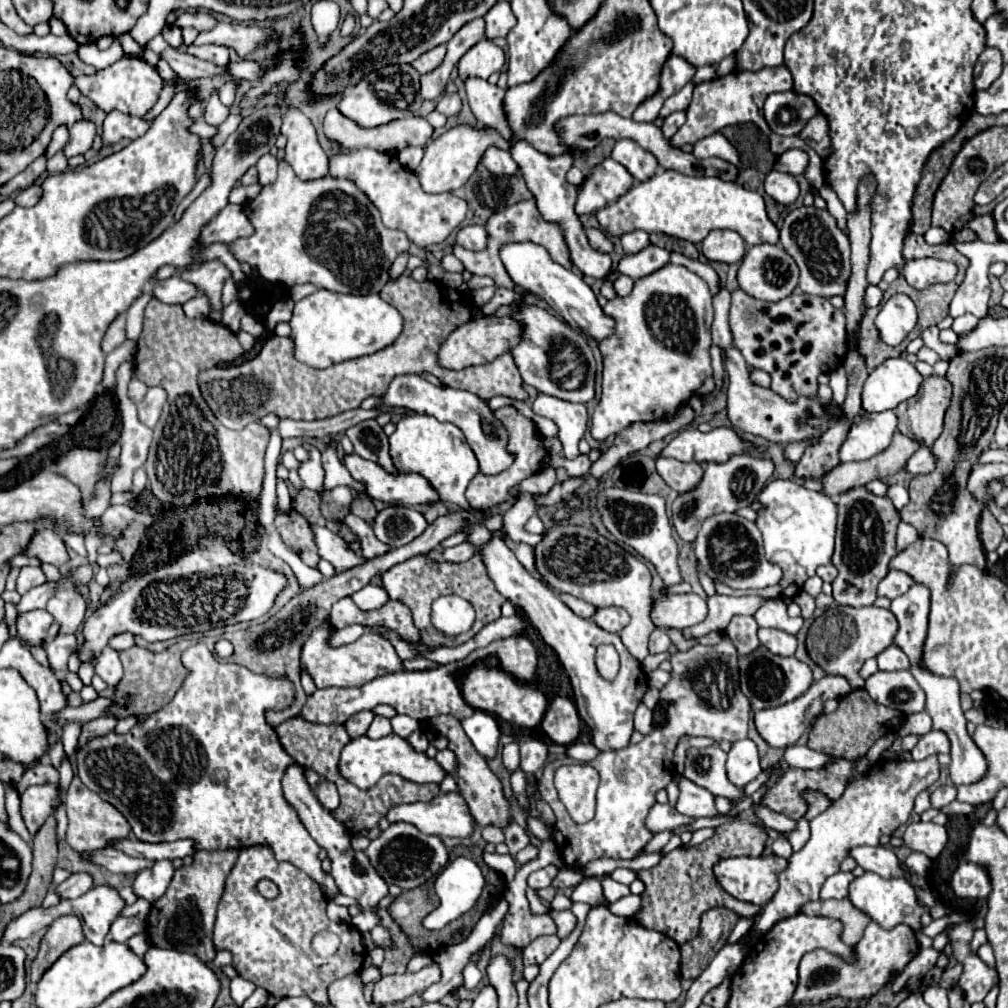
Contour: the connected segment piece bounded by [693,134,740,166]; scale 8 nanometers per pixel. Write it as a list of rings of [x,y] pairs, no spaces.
[[[712,134],[708,138],[702,138],[700,142],[693,145],[693,154],[696,158],[710,158],[710,156],[718,156],[724,158],[736,166],[740,166],[740,156],[738,150],[722,136],[722,134]]]

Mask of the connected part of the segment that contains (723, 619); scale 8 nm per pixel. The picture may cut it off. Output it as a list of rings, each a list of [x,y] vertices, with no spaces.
[[[722,594],[708,596],[708,600],[712,600],[708,602],[708,618],[700,626],[684,628],[684,636],[698,638],[708,634],[710,630],[722,632],[732,616],[754,614],[766,602],[766,598],[762,596],[722,596]]]

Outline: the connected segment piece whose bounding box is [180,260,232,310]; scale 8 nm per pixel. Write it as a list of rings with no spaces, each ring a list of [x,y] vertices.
[[[210,260],[200,264],[196,270],[194,268],[184,268],[180,272],[180,276],[194,284],[200,292],[204,292],[210,298],[212,310],[218,310],[222,306],[220,302],[220,294],[222,294],[222,286],[228,278],[232,278],[232,272],[220,262],[220,260]]]

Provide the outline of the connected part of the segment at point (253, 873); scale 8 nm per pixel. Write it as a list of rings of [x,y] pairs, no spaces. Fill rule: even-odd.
[[[268,846],[244,848],[244,850],[240,850],[240,856],[224,884],[224,894],[218,904],[218,916],[216,916],[214,936],[212,936],[214,948],[232,952],[232,966],[236,968],[236,972],[242,978],[250,980],[252,984],[266,988],[270,992],[270,996],[274,996],[278,1000],[288,998],[288,996],[308,996],[320,1006],[330,1004],[326,998],[326,986],[330,986],[334,980],[338,980],[346,974],[358,972],[362,968],[366,948],[360,944],[360,932],[354,926],[350,926],[346,922],[332,922],[326,916],[326,904],[328,904],[328,900],[326,900],[324,892],[320,890],[320,886],[300,868],[296,868],[288,862],[278,862],[274,858],[272,850],[268,850]],[[262,878],[272,880],[278,886],[278,890],[280,890],[278,898],[268,900],[256,892],[256,884]],[[324,930],[338,934],[342,940],[340,948],[330,958],[320,958],[312,950],[314,934],[324,932]]]

